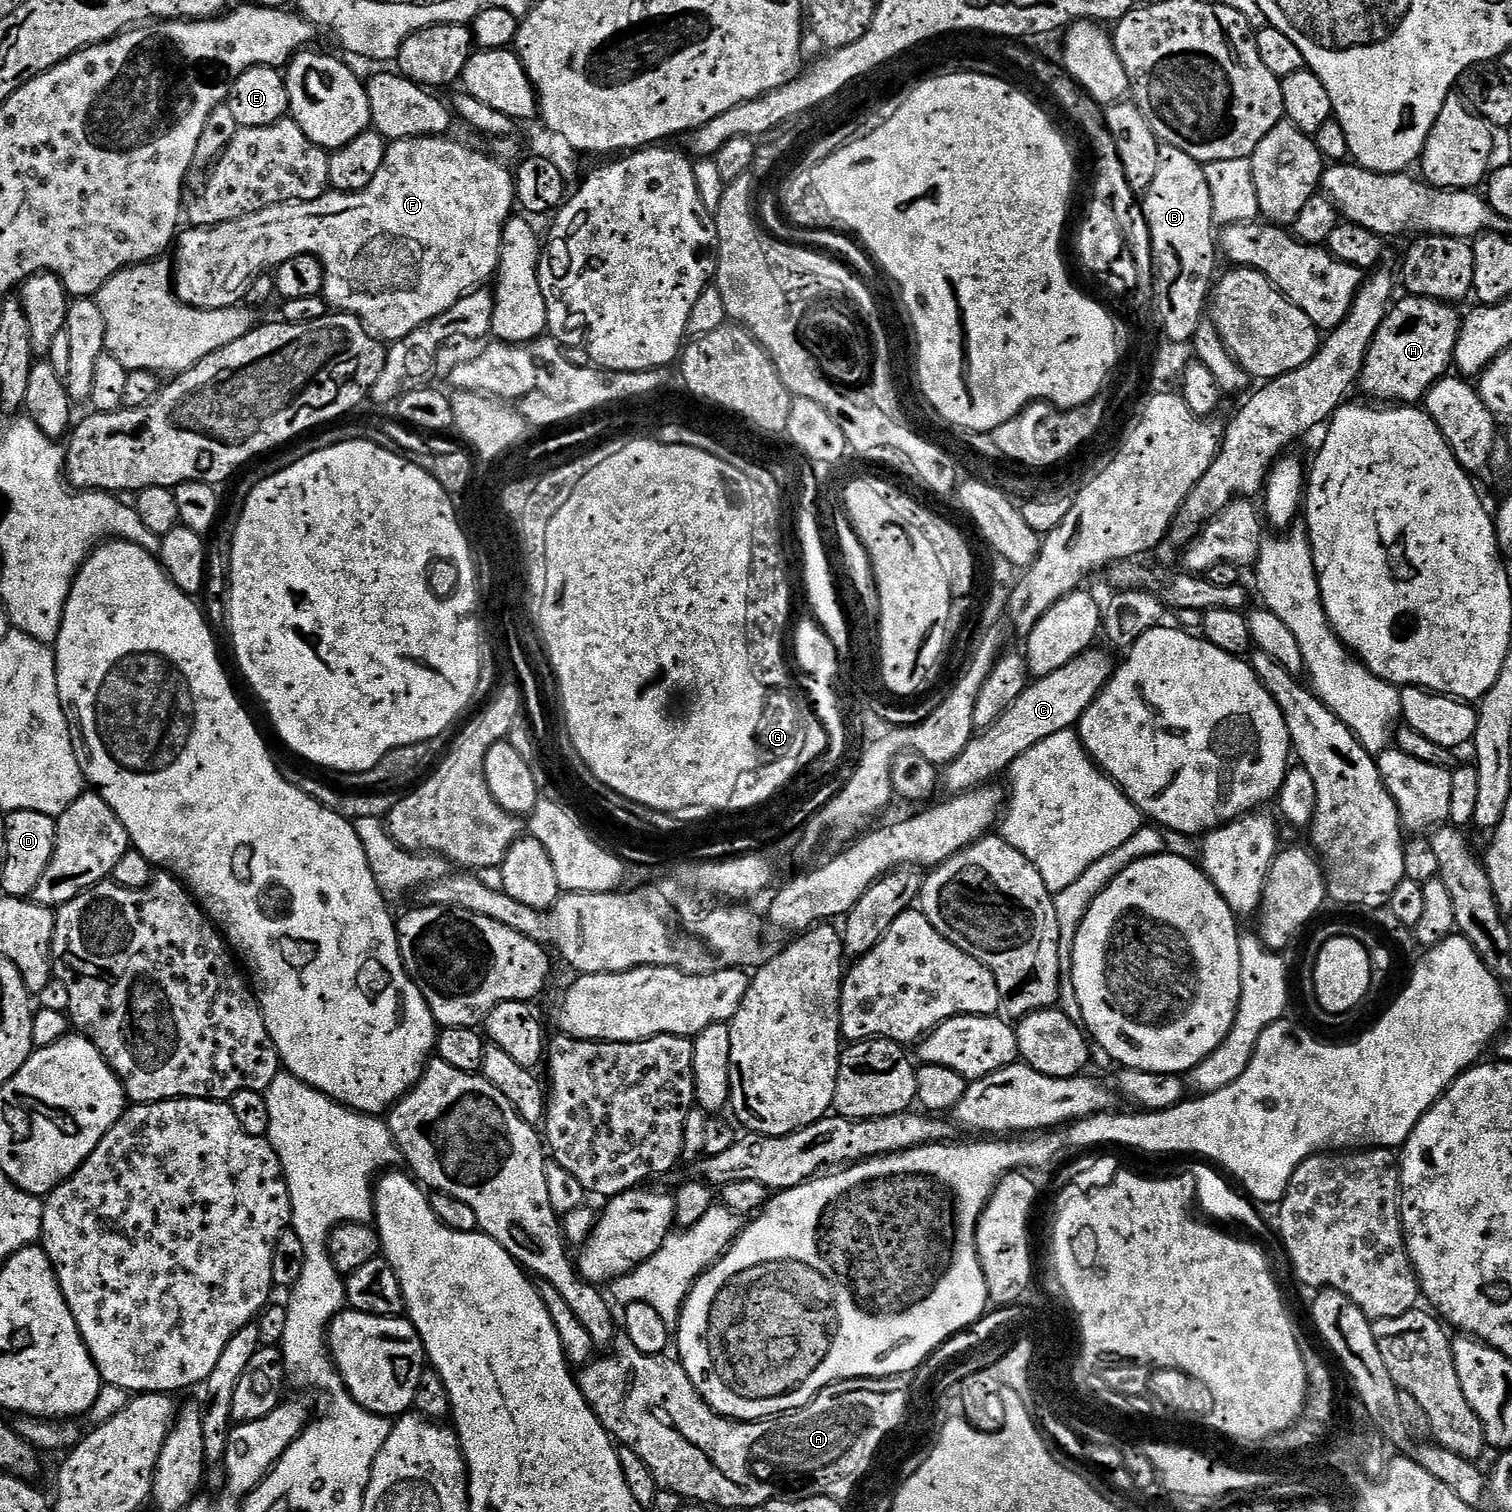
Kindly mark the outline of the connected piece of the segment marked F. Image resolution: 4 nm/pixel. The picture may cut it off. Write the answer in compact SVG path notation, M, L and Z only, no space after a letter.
M447 135L442 136L415 136L409 140L394 140L388 144L388 152L384 155L382 170L374 174L374 182L366 186L361 192L342 192L339 194L325 194L317 200L299 200L293 204L279 204L270 206L266 210L258 210L246 218L238 218L234 222L222 222L213 228L189 227L188 232L181 231L174 244L174 267L172 270L172 283L176 289L176 297L192 308L235 308L245 299L248 291L257 277L271 273L282 262L290 258L298 258L298 254L316 256L324 267L324 291L322 293L333 309L357 316L368 328L368 332L381 342L395 342L406 338L415 328L429 324L438 318L454 302L470 292L481 287L483 280L497 275L500 266L500 253L505 247L504 226L508 223L514 212L516 204L516 182L507 163L501 162L487 151L475 152L456 140L448 140Z

